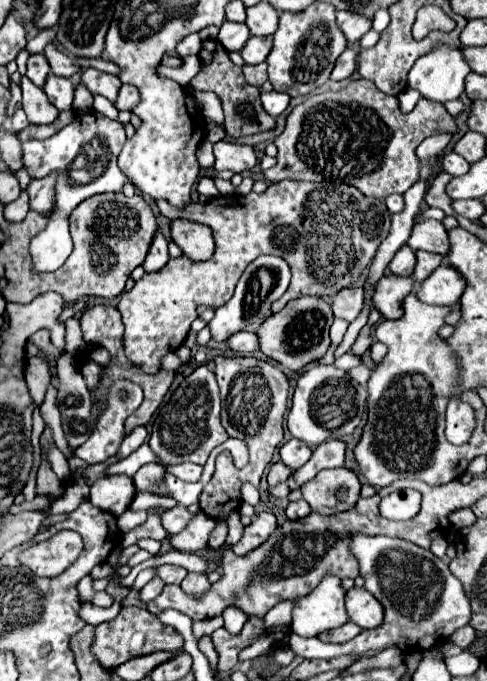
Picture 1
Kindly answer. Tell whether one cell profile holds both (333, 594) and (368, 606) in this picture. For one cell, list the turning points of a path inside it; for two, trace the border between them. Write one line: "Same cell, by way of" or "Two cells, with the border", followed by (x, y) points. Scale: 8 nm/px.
Two cells, with the border (346, 591), (345, 608), (347, 614), (349, 615), (349, 621)

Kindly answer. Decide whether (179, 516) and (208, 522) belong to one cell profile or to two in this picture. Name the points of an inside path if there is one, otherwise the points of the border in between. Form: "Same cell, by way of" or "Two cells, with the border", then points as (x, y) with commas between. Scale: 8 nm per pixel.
Two cells, with the border (169, 536), (182, 532), (191, 523), (191, 520), (194, 520), (196, 513)

